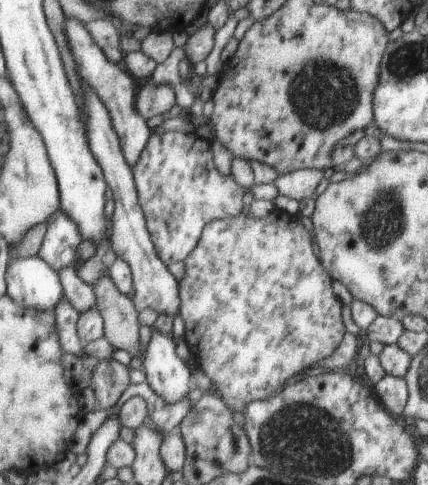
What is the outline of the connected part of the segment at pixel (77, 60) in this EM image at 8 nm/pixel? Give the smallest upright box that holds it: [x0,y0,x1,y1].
[64,18,151,170]

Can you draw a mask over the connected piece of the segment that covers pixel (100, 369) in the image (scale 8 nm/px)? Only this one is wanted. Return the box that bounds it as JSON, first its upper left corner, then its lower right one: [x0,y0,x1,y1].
[91,359,130,408]

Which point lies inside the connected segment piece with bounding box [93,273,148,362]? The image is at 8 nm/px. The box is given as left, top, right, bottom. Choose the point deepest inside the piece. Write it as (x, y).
(120, 320)

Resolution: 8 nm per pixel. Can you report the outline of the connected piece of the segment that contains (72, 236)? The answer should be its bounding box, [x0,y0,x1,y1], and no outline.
[38,209,82,274]

